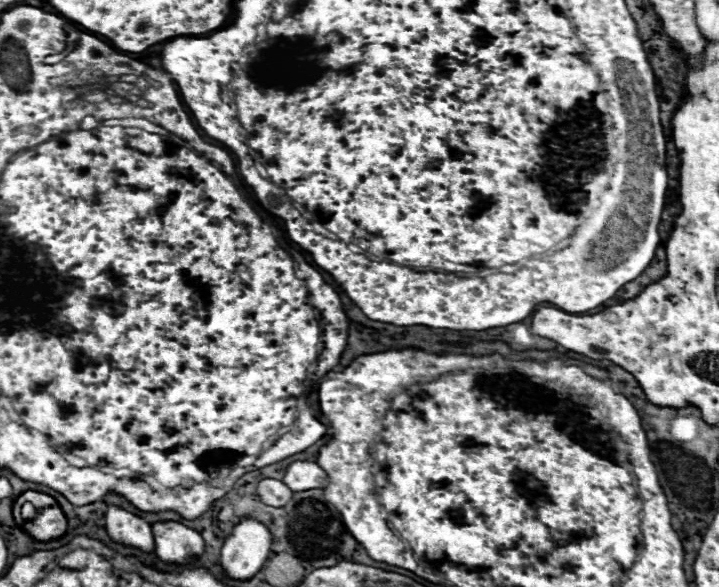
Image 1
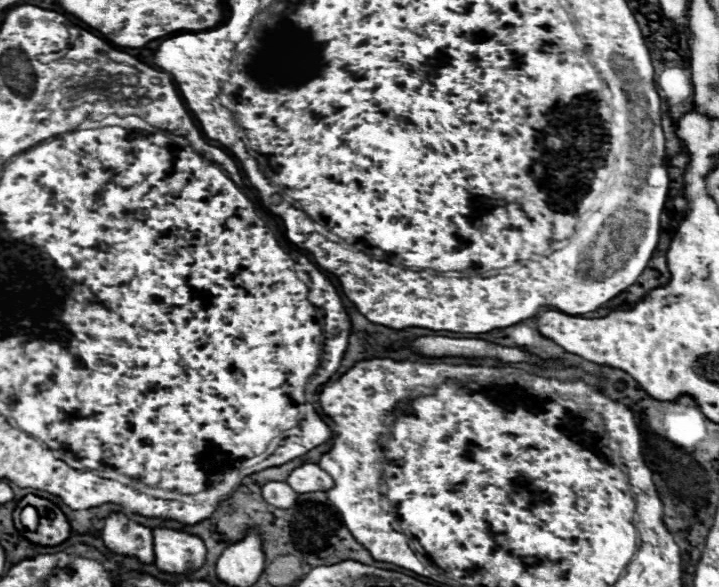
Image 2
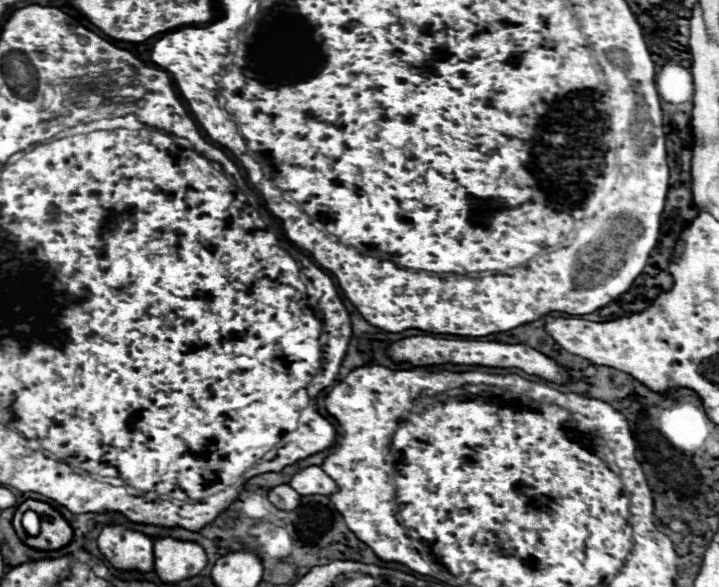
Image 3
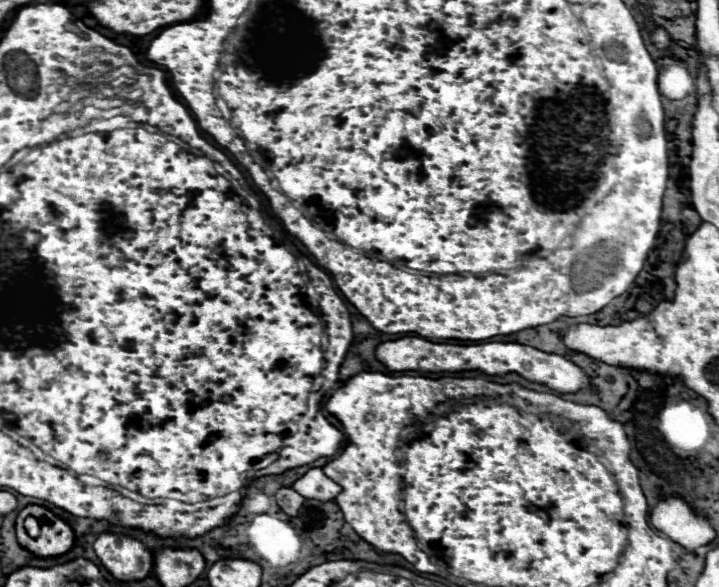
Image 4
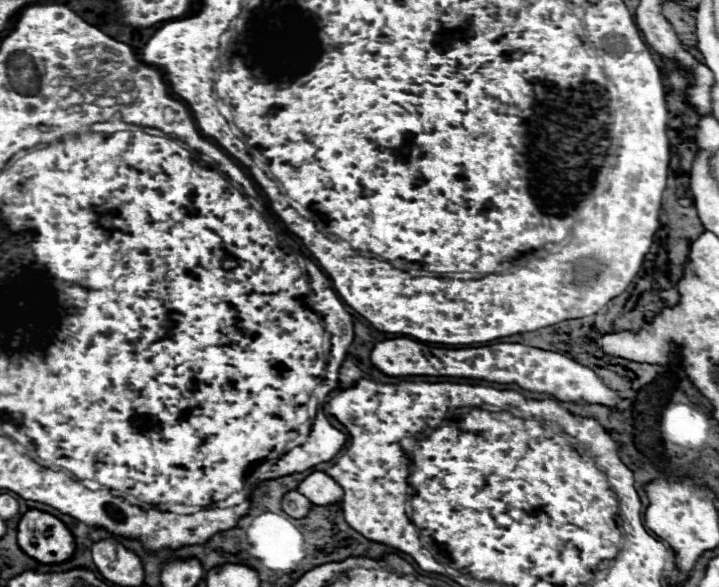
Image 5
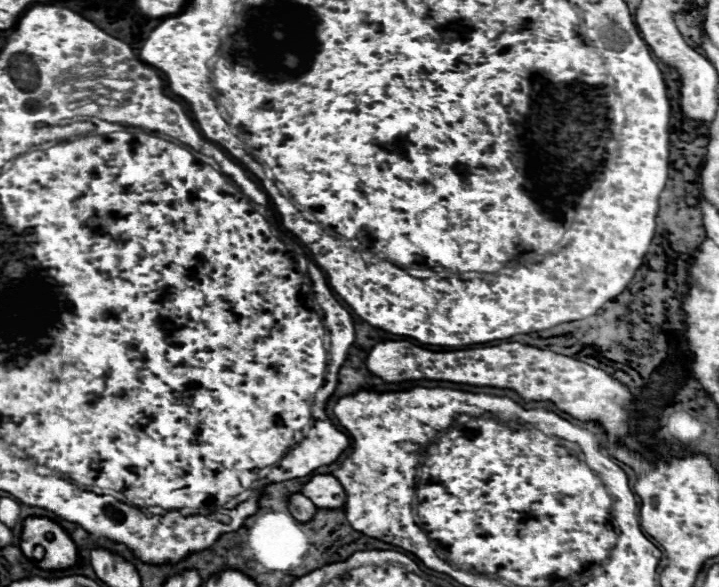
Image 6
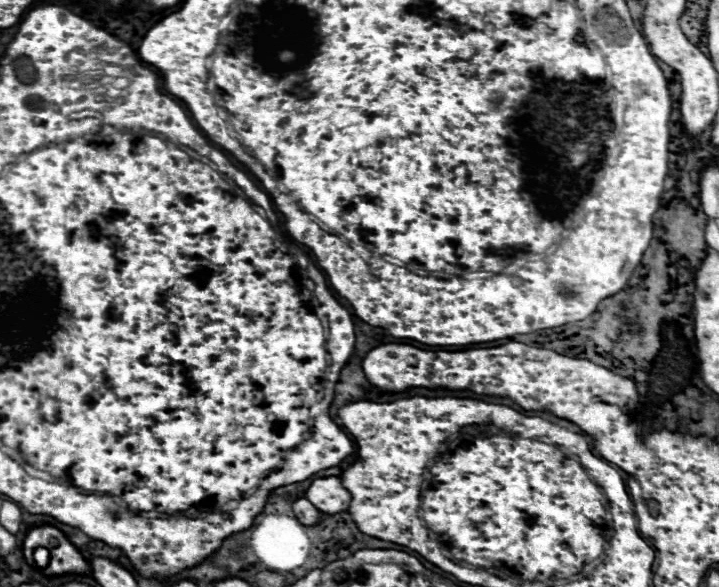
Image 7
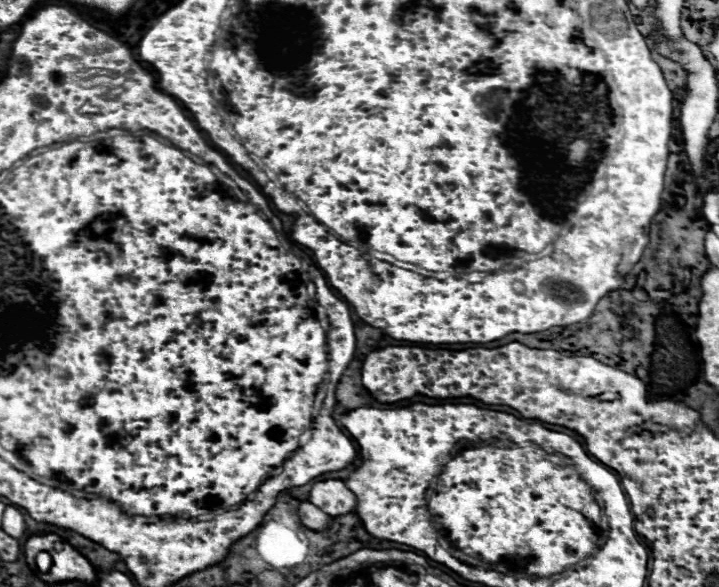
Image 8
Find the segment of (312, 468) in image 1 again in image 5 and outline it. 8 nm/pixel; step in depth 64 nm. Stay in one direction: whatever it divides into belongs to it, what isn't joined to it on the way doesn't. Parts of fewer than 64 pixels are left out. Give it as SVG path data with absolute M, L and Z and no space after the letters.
M320 470L308 474L298 484L296 490L302 492L302 496L306 496L314 504L336 504L338 500L342 500L342 494L344 494L340 484Z

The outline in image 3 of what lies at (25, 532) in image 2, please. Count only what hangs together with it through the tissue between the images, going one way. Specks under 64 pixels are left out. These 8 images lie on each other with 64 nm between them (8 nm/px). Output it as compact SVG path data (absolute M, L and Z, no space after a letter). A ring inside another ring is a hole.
M32 498L24 500L16 508L12 524L14 524L16 534L22 538L22 542L26 542L28 546L38 548L38 550L58 550L72 540L70 524L62 518L62 514L56 508L52 508L50 504L40 502L40 500L32 500ZM26 510L34 510L40 516L40 534L38 536L30 536L22 528L20 520Z

